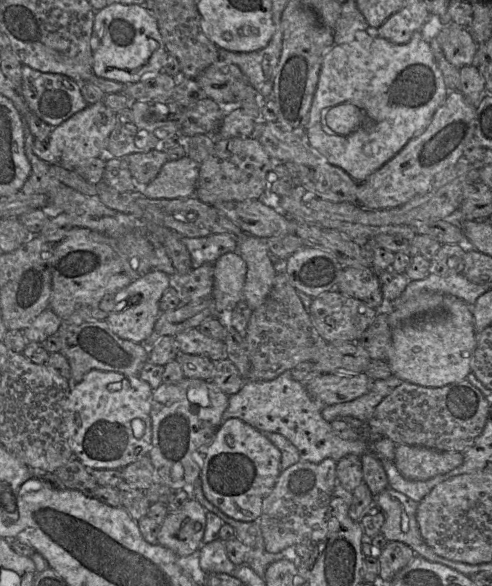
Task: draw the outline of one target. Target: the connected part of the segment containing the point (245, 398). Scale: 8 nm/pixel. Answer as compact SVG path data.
M285 371L278 377L268 381L246 381L240 391L229 396L228 407L222 415L221 424L228 419L237 418L253 426L260 432L272 432L284 436L299 451L300 461L318 464L325 459L339 462L347 455L357 455L370 451L370 444L366 439L344 440L332 429L331 423L322 416L322 410L327 406L322 401L311 397L306 389L306 384L292 378L290 371Z

